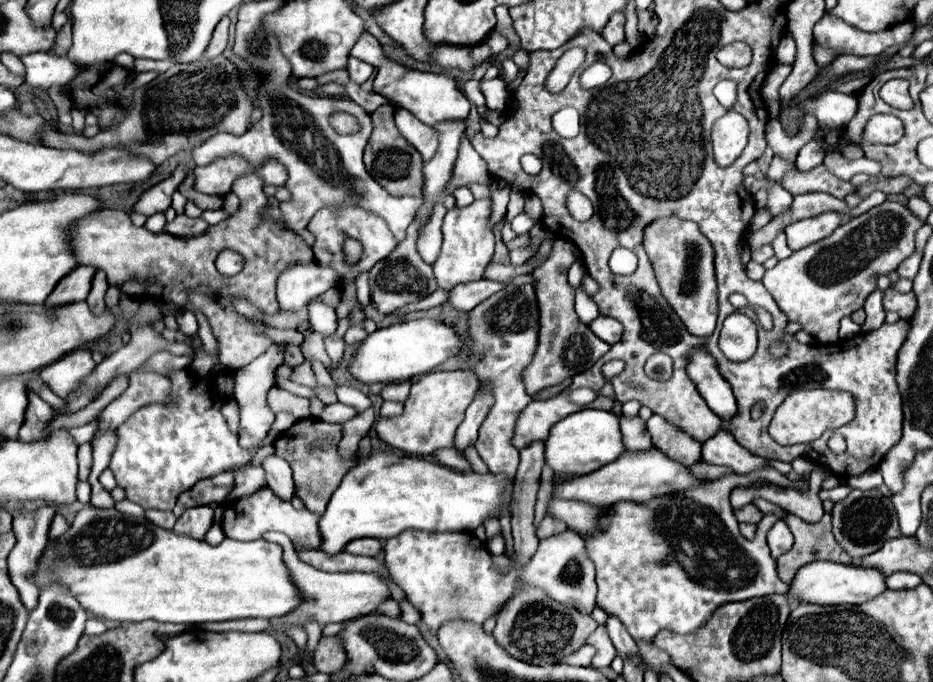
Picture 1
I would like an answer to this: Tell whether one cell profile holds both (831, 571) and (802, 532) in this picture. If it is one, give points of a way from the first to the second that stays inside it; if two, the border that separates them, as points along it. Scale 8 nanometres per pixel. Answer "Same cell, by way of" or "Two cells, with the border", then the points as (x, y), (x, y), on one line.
Two cells, with the border (790, 584), (797, 575), (797, 572), (807, 564), (821, 560), (830, 560), (843, 564), (850, 564), (854, 561)

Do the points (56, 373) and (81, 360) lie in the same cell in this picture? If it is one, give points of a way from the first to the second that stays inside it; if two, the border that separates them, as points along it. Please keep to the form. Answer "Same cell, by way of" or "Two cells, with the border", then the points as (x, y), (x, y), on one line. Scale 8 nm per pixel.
Same cell, by way of (71, 373)

